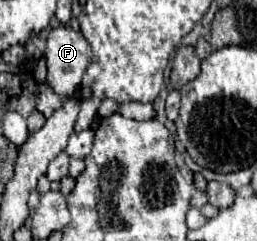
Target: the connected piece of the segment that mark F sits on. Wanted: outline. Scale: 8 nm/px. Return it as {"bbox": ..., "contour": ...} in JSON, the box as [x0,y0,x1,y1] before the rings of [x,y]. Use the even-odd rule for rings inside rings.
{"bbox":[47,27,91,97],"contour":[[[55,27],[47,35],[47,83],[61,97],[71,97],[91,61],[91,47],[71,27]]]}

